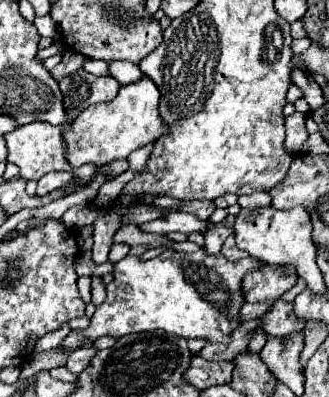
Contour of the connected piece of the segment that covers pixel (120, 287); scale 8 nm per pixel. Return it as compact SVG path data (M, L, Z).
M165 250L157 258L141 260L141 256L129 254L123 260L113 264L113 282L107 284L107 300L95 310L91 324L87 330L71 332L67 340L61 344L63 348L75 350L81 346L83 340L97 340L105 334L121 338L125 334L135 332L151 332L151 330L165 330L175 336L183 338L205 338L211 342L225 342L229 340L229 332L239 326L239 308L243 304L241 300L241 278L251 272L251 268L259 268L259 260L255 258L243 258L237 262L229 262L223 254L211 256L205 250L199 252L177 252L177 250Z

